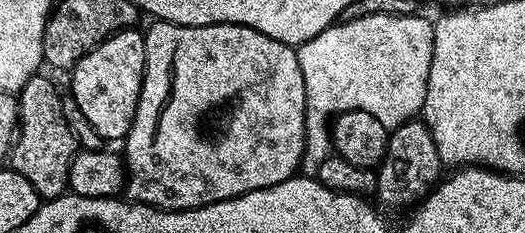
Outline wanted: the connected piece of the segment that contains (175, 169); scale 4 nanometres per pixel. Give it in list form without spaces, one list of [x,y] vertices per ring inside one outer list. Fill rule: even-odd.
[[[155,21],[153,25],[154,27],[150,31],[147,29],[144,34],[146,67],[134,119],[124,139],[125,197],[131,202],[156,206],[159,210],[195,210],[197,206],[238,198],[242,194],[263,190],[272,184],[280,184],[284,180],[295,177],[306,147],[306,89],[304,76],[300,72],[297,49],[284,45],[280,40],[272,40],[272,36],[264,36],[264,32],[256,32],[247,26],[237,26],[227,22],[215,26],[181,26],[171,22]]]

